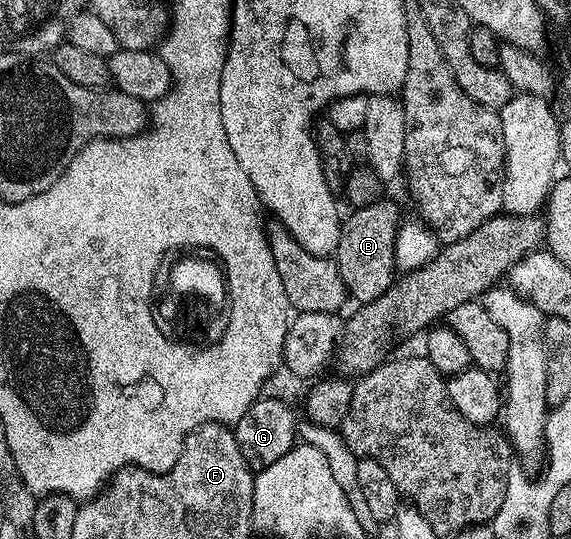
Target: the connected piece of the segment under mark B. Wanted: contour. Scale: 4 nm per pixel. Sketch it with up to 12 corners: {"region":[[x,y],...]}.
{"region":[[389,197],[342,219],[347,296],[371,303],[396,282],[400,222]]}

